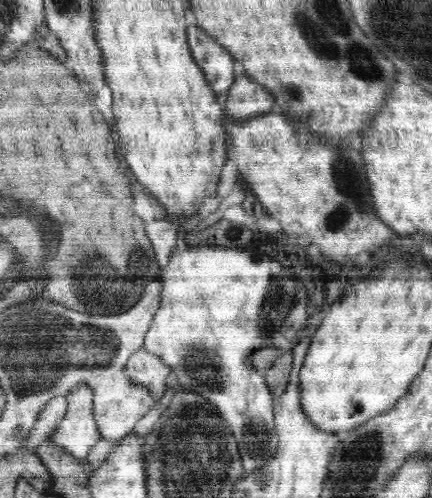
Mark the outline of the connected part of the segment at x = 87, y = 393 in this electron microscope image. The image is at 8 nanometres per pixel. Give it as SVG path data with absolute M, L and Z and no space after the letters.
M80 384L65 395L67 411L47 438L78 460L85 459L101 439L94 414L94 390L88 384Z

